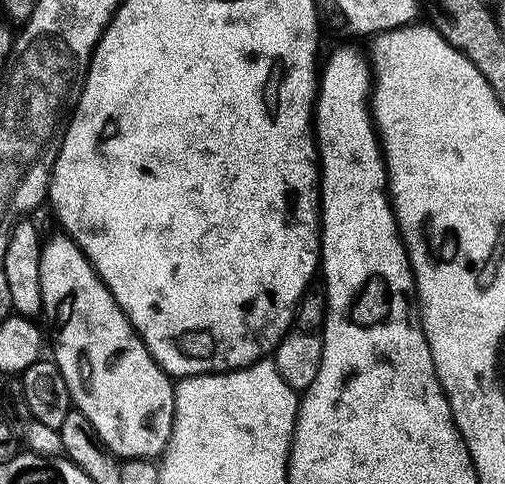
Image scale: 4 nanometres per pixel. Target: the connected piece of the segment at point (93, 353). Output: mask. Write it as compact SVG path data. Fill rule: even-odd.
M66 235L45 243L42 294L44 316L56 331L54 359L70 386L73 405L90 418L104 445L121 461L159 461L172 441L176 384L160 369L84 251Z

